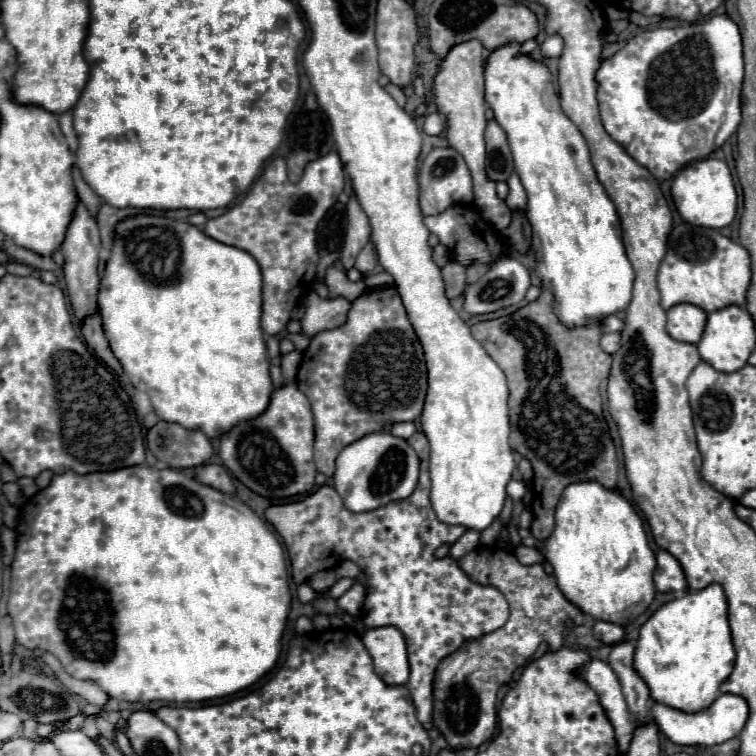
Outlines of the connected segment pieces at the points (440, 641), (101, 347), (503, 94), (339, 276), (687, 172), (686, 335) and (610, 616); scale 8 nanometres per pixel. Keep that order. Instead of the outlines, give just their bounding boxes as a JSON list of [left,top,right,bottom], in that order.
[[266,432,510,730],[82,314,122,374],[484,44,634,328],[326,266,366,298],[672,158,738,230],[668,304,706,344],[520,484,656,626]]

